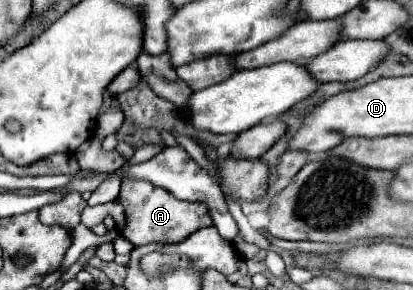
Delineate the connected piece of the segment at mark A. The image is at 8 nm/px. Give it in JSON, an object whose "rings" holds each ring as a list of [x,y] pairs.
{"rings":[[[124,179],[120,195],[114,201],[94,207],[86,206],[82,211],[82,223],[90,229],[102,223],[106,215],[114,219],[118,233],[126,237],[134,247],[142,247],[148,243],[180,243],[200,227],[212,225],[204,203],[178,201],[162,187],[152,187],[152,183],[144,179]]]}

